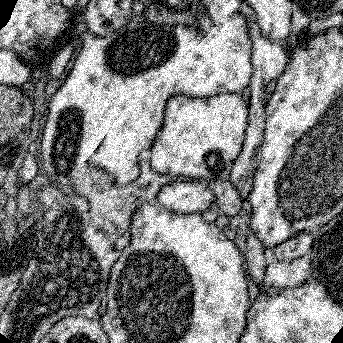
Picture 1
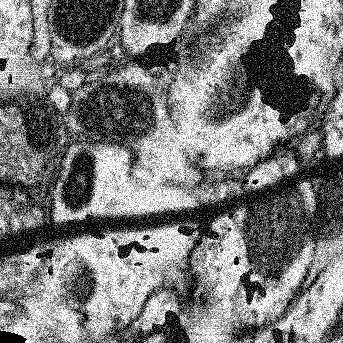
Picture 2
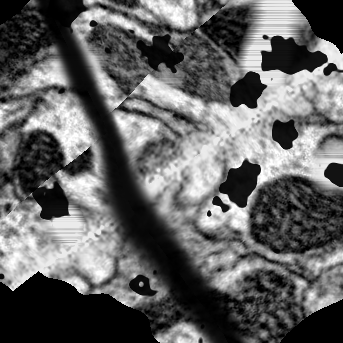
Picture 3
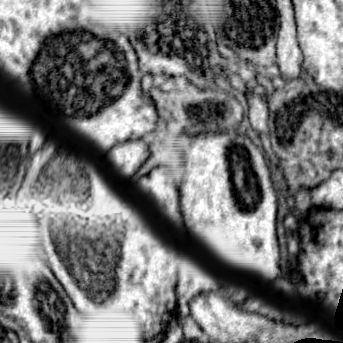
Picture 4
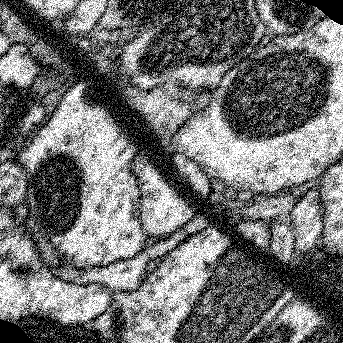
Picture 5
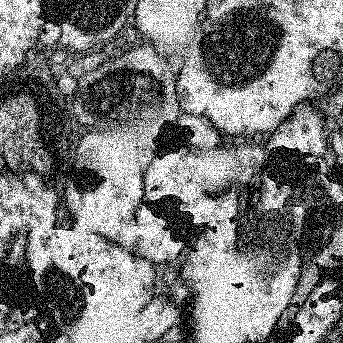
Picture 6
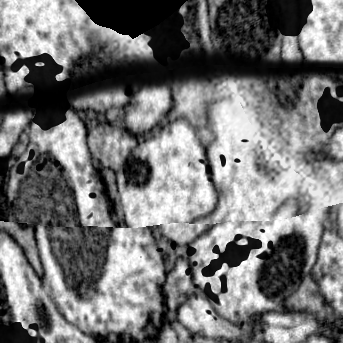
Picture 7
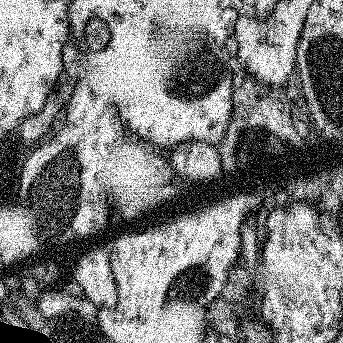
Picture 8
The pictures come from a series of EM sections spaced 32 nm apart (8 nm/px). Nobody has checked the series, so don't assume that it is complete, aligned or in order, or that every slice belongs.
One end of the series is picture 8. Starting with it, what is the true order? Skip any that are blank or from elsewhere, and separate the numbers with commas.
8, 6, 2, 7, 3, 4, 1, 5

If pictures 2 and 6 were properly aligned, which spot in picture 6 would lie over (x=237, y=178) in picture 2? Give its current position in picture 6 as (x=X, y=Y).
(x=259, y=144)

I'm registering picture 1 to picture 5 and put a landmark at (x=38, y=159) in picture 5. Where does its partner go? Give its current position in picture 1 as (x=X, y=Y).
(x=98, y=49)

